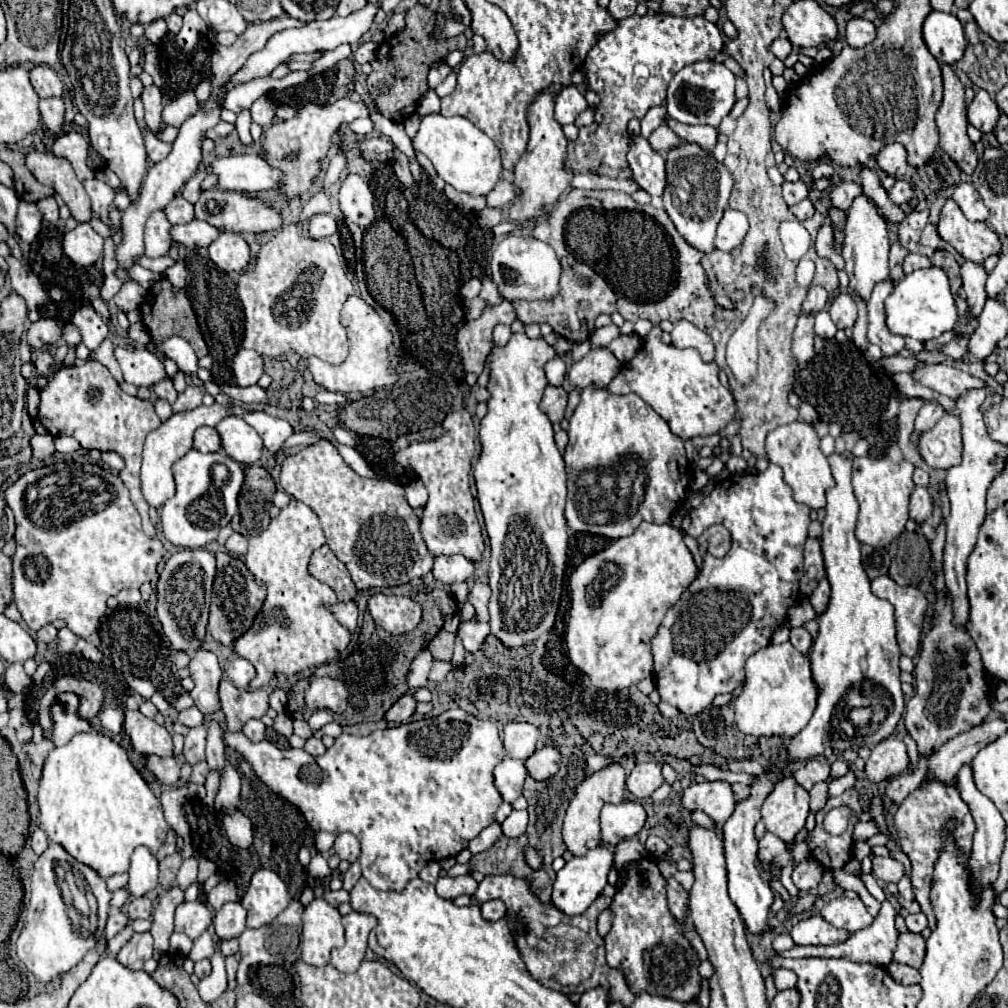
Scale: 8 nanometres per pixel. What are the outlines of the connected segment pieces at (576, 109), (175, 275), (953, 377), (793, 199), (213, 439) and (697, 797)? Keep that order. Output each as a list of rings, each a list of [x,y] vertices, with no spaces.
[[[566,86],[556,96],[556,120],[560,124],[574,124],[576,116],[586,108],[588,108],[588,102],[576,86]]]
[[[176,260],[176,264],[170,266],[164,274],[166,274],[166,278],[172,282],[172,286],[174,286],[176,290],[178,290],[178,288],[184,288],[184,284],[186,284],[186,276],[188,276],[188,270],[186,270],[186,266],[184,266],[182,260]]]
[[[924,364],[912,372],[912,378],[948,398],[962,396],[962,392],[968,392],[970,388],[986,388],[984,380],[944,364]]]
[[[802,180],[784,182],[782,190],[784,190],[784,200],[786,200],[788,206],[792,206],[792,204],[796,204],[796,202],[800,202],[800,200],[804,200],[808,196],[808,188],[806,188],[806,184]]]
[[[202,426],[194,432],[194,448],[200,452],[218,452],[220,450],[220,436],[214,428]]]
[[[702,782],[684,790],[682,806],[686,810],[706,812],[718,826],[722,826],[734,812],[734,792],[730,782]]]

